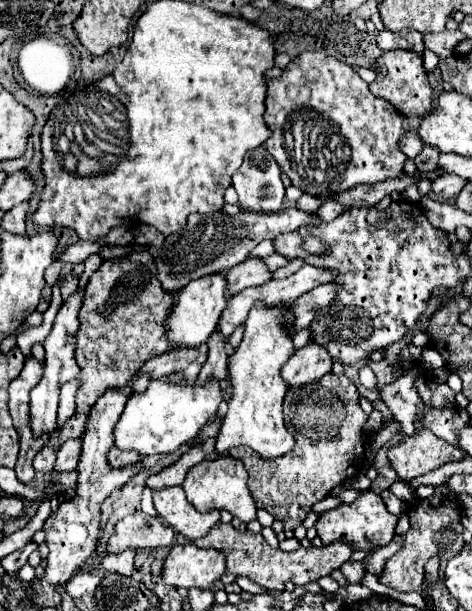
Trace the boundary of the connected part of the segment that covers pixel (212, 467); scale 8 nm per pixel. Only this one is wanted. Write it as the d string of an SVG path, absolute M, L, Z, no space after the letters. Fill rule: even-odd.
M220 456L216 460L204 460L196 466L192 466L186 474L186 480L182 484L188 502L198 512L210 512L210 510L228 510L234 518L242 522L250 522L256 518L256 504L252 500L252 494L246 486L248 482L248 472L244 464L232 456Z

